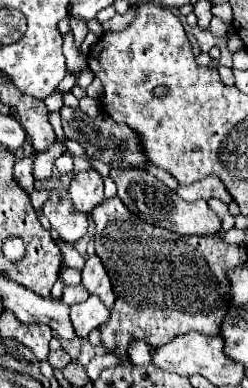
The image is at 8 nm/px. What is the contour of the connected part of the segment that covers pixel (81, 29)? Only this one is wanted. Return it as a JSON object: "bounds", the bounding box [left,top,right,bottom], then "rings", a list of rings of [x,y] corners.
{"bounds":[73,19,87,49],"rings":[[[73,19],[73,35],[75,35],[75,47],[79,49],[81,43],[83,43],[83,39],[85,39],[85,35],[87,35],[87,25],[85,25],[85,21]]]}

